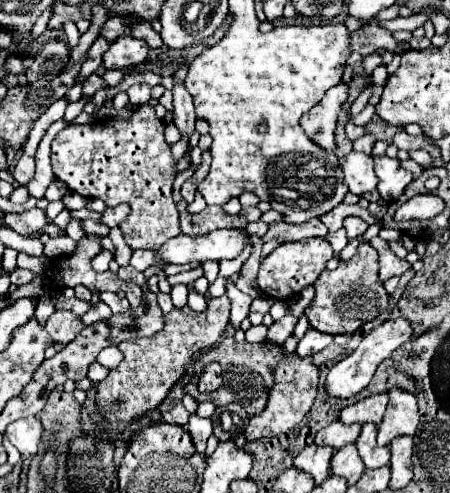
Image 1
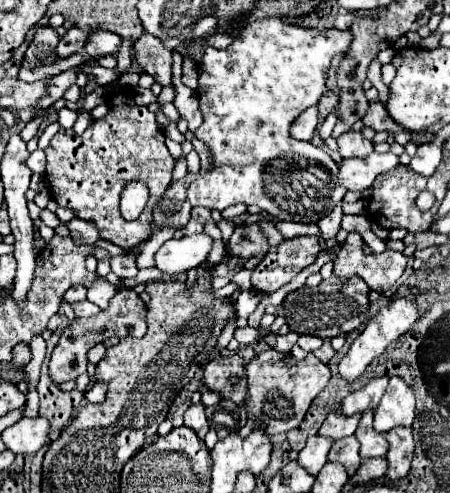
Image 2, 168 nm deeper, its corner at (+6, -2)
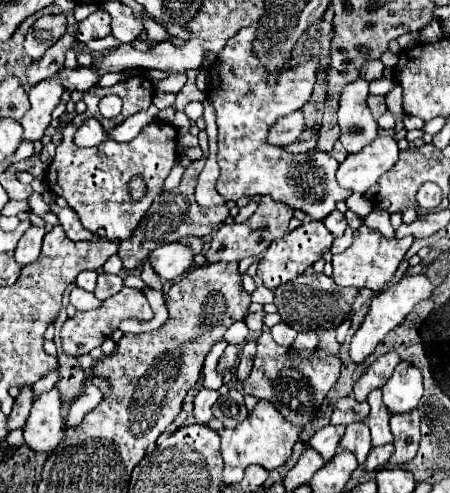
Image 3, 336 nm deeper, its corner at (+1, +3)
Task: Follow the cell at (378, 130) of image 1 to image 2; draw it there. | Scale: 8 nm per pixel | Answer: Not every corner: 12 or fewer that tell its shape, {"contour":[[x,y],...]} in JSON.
{"contour":[[371,102],[361,120],[373,130],[397,134],[401,128],[389,118],[381,102]]}

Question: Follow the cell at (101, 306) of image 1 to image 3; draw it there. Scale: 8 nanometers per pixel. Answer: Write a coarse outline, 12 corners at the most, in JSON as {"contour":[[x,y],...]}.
{"contour":[[78,289],[70,293],[70,303],[78,311],[100,307],[94,293]]}

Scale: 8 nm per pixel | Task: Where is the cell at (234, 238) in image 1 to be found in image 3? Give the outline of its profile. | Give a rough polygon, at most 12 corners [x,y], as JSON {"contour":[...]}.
{"contour":[[174,241],[148,259],[160,279],[180,279],[194,265],[190,245]]}

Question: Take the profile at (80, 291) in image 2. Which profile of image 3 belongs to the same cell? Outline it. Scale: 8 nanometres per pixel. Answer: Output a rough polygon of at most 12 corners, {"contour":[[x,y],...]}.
{"contour":[[82,271],[76,277],[76,287],[94,291],[96,271]]}

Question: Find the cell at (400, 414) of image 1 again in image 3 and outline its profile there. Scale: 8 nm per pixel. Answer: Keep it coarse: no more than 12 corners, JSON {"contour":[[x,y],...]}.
{"contour":[[400,361],[382,387],[390,413],[410,413],[422,397],[420,371]]}

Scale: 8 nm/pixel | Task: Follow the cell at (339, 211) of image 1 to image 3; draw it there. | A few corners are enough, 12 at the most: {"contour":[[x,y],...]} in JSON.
{"contour":[[332,211],[324,225],[338,239],[344,235],[346,217]]}

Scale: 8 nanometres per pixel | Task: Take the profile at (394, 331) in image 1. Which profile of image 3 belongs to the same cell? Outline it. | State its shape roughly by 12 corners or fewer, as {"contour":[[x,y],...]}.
{"contour":[[406,275],[378,293],[352,337],[362,363],[432,295],[424,275]]}

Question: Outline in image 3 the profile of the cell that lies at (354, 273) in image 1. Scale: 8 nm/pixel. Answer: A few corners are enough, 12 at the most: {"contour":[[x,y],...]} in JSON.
{"contour":[[300,275],[274,291],[296,331],[336,329],[360,289]]}

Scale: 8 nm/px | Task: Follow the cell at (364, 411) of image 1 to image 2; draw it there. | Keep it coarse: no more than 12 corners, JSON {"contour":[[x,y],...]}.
{"contour":[[377,376],[351,392],[343,414],[375,410],[389,378]]}

